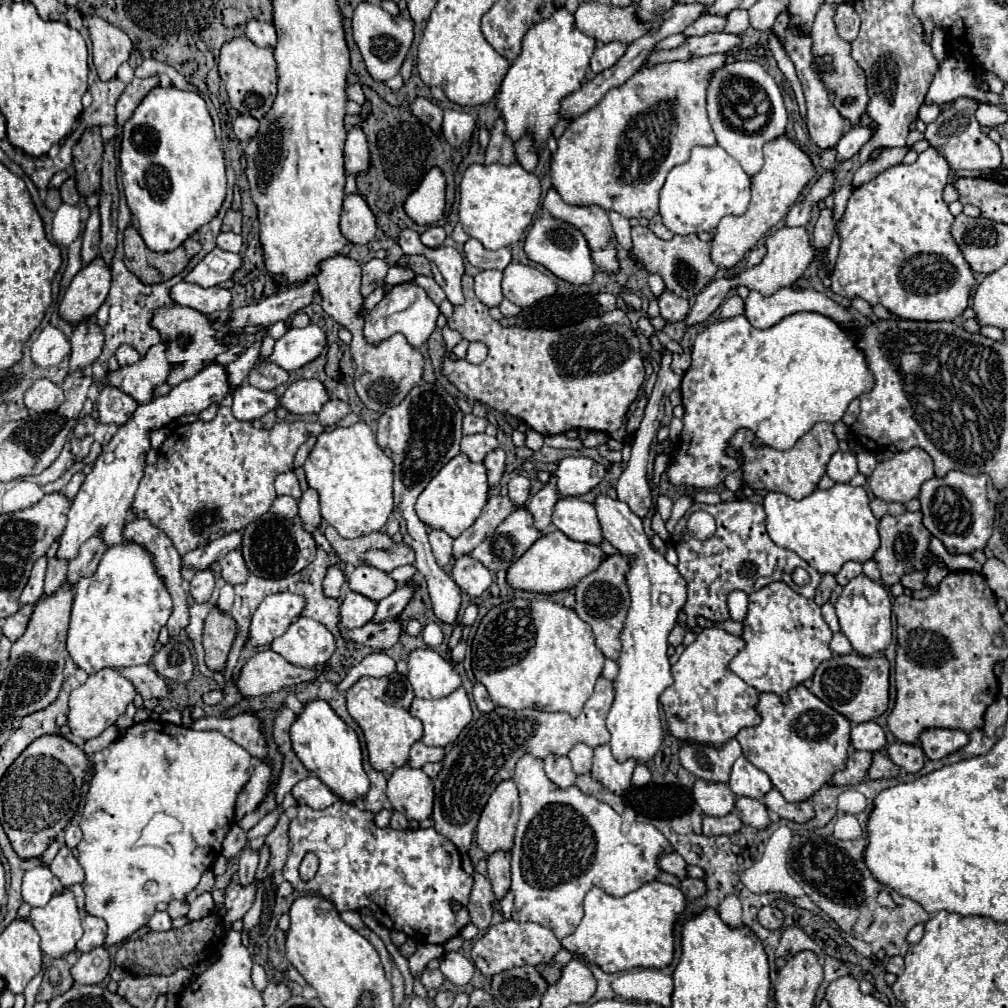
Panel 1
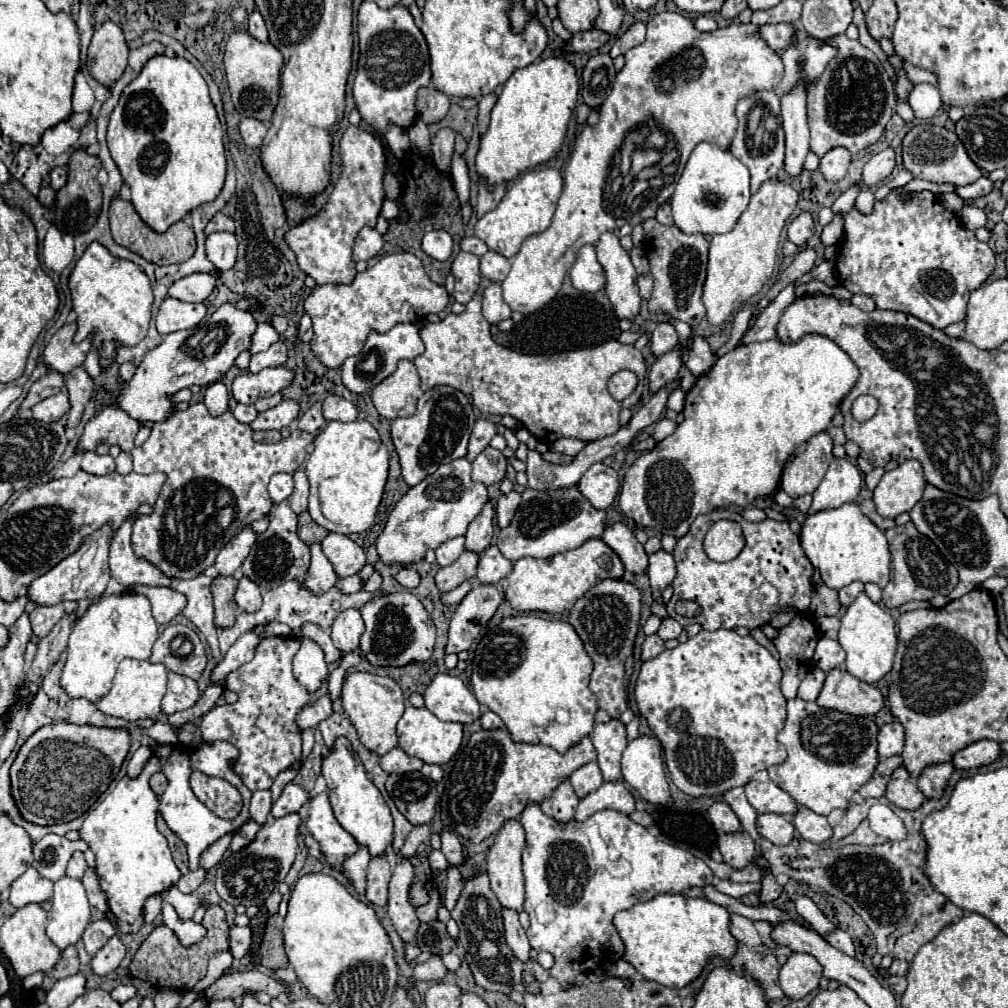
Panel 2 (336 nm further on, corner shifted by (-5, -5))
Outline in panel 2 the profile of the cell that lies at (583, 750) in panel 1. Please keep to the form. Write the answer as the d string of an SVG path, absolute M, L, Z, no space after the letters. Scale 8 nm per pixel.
M595 761L579 767L573 775L571 775L571 785L575 789L575 793L579 797L585 797L589 795L593 789L597 789L599 785L603 783L603 777L601 777L601 769Z

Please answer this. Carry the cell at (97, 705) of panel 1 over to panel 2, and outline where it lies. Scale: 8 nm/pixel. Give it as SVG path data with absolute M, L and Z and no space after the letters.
M123 659L117 667L111 691L105 697L101 697L95 703L95 707L109 717L121 717L131 723L137 719L157 719L161 713L161 699L165 695L165 685L167 685L167 669L161 663Z

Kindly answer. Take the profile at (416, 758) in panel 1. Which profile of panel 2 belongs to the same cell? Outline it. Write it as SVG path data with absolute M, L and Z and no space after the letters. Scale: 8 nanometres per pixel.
M391 749L387 755L381 757L381 767L387 773L409 773L409 771L421 771L423 761L407 755L403 749Z

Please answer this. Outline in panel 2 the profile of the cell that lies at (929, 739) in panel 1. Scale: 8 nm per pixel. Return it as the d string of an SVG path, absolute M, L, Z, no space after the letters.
M981 739L981 741L975 741L975 743L959 749L957 753L953 753L951 763L957 769L971 769L971 767L979 767L979 765L989 765L999 755L1001 755L999 743L989 741L989 739Z

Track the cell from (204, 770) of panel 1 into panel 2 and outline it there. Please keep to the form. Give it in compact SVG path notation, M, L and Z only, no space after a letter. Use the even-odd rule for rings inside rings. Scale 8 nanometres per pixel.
M227 741L201 743L195 749L189 749L185 745L157 745L141 775L135 779L125 775L115 785L115 789L97 805L97 809L87 815L79 835L95 853L95 875L99 877L109 909L117 919L119 933L135 935L145 925L143 907L147 897L163 893L165 889L177 885L177 881L181 879L181 871L171 859L167 839L157 831L157 815L161 815L169 829L177 833L177 837L187 845L191 871L199 869L199 857L209 845L213 845L225 833L237 831L249 819L249 799L253 793L245 787L241 777L233 773L233 765L237 759L239 749ZM195 769L205 775L225 779L239 789L239 793L243 795L243 809L235 819L227 821L217 817L195 797L189 785L189 777ZM157 771L163 771L169 779L163 795L153 793L149 787L149 777Z

